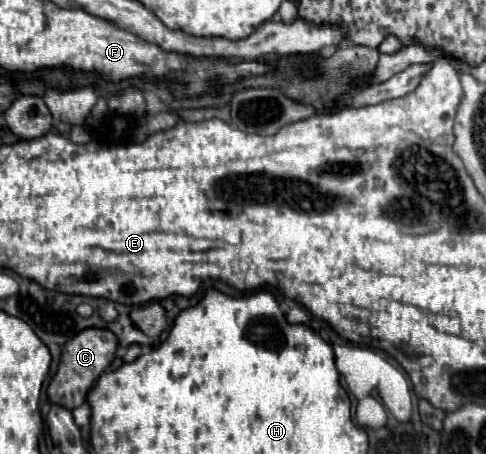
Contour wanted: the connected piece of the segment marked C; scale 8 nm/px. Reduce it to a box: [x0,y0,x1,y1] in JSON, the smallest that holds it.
[48,329,118,409]

